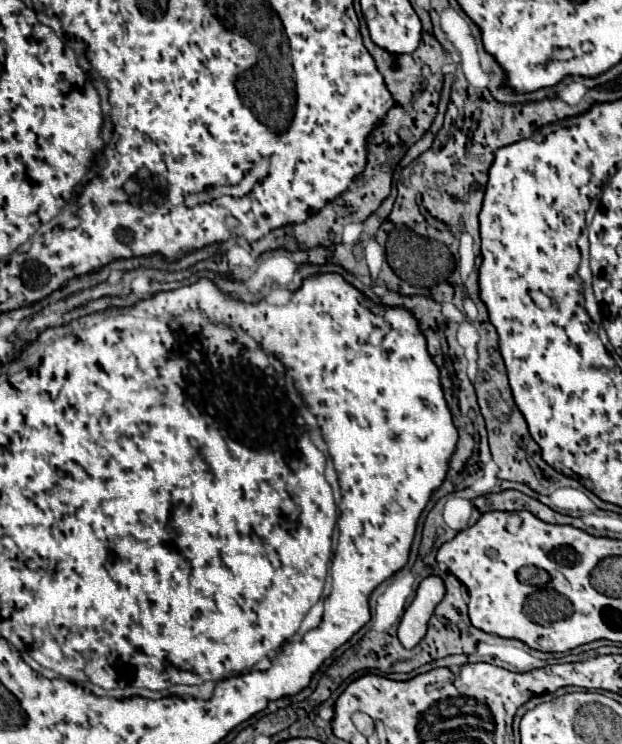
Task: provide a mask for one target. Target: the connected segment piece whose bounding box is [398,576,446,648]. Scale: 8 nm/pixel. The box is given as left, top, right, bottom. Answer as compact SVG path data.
M428 576L420 582L414 602L406 608L400 626L398 640L404 648L414 648L428 632L428 620L434 614L434 608L444 598L444 582L438 576Z

